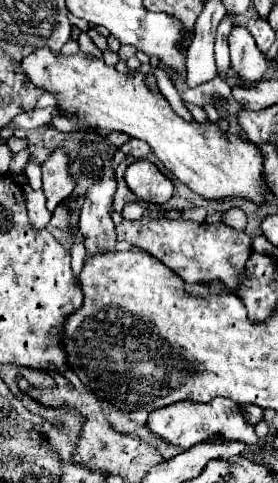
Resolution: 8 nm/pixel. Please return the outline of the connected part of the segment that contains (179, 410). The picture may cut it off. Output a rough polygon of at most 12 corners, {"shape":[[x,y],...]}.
{"shape":[[226,398],[176,402],[146,426],[190,448],[204,440],[256,444],[254,426]]}

